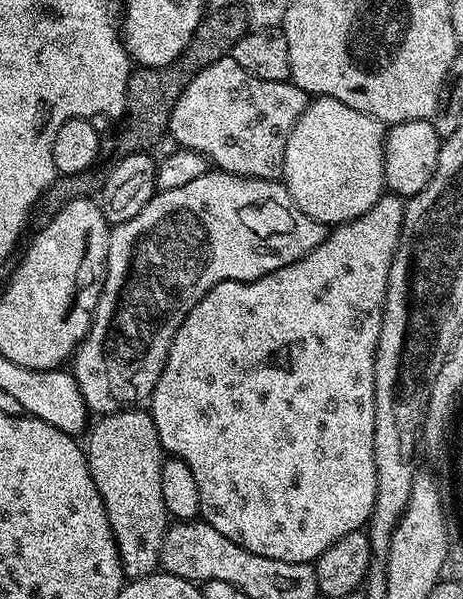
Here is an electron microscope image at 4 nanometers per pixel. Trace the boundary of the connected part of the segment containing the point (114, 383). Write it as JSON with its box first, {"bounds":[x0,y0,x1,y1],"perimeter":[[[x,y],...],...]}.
{"bounds":[73,169,328,417],"perimeter":[[[209,169],[201,177],[193,177],[193,181],[189,181],[189,185],[181,185],[181,189],[158,192],[147,202],[145,209],[141,209],[141,213],[137,213],[137,217],[133,217],[124,223],[114,224],[111,227],[111,236],[109,237],[109,249],[105,264],[107,272],[103,278],[103,292],[95,306],[95,316],[91,322],[89,333],[79,344],[73,356],[73,364],[75,363],[73,374],[79,386],[79,392],[83,394],[87,402],[88,412],[102,417],[111,415],[114,411],[134,408],[136,405],[142,404],[139,403],[142,399],[143,402],[150,400],[153,389],[163,372],[163,366],[169,353],[169,345],[173,345],[173,337],[177,333],[177,329],[181,329],[181,321],[185,321],[185,317],[189,317],[193,305],[197,305],[197,301],[201,301],[201,297],[205,297],[205,293],[209,289],[213,289],[213,285],[217,285],[221,281],[248,283],[254,279],[265,277],[285,265],[296,263],[297,260],[304,259],[313,249],[317,249],[317,245],[321,245],[321,241],[325,241],[328,233],[328,224],[319,223],[313,217],[301,213],[301,209],[297,209],[293,197],[289,197],[289,193],[282,182],[274,179],[250,179],[218,169]]]}

